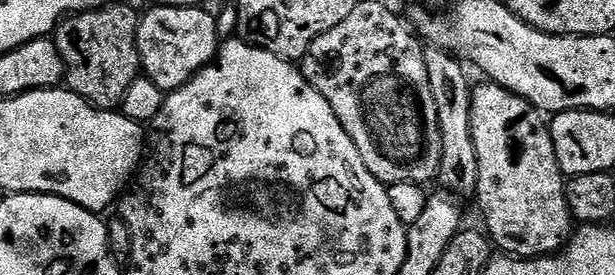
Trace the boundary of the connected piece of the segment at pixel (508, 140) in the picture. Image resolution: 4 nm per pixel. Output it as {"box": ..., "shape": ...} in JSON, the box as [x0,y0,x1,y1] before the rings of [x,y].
{"box":[470,81,574,259],"shape":[[[491,81],[476,83],[472,89],[470,129],[474,137],[474,153],[478,155],[478,181],[474,198],[484,210],[484,223],[491,242],[501,252],[517,259],[538,259],[561,250],[574,234],[574,220],[564,192],[566,176],[558,165],[554,141],[545,116],[531,103],[513,91]]]}

